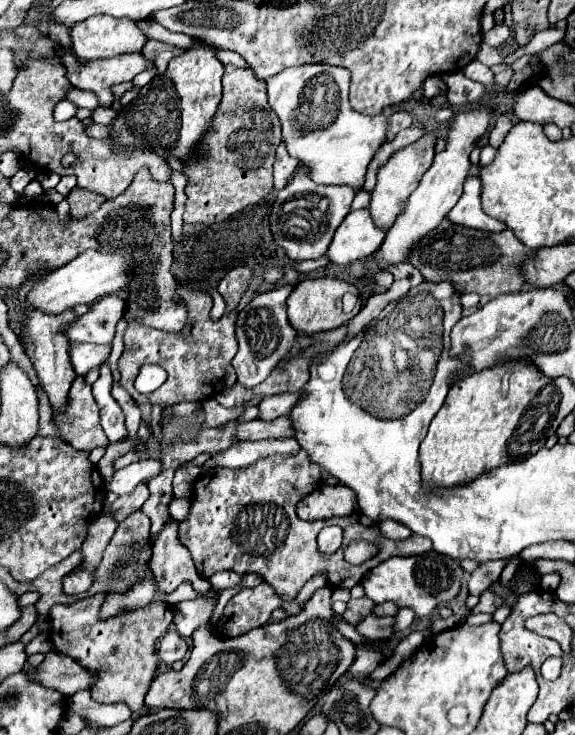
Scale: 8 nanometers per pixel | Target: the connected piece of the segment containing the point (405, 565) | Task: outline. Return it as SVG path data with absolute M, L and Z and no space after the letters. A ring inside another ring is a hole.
M432 550L422 556L410 556L410 558L394 556L390 560L384 560L382 564L378 564L378 568L372 568L366 574L366 578L362 580L362 586L366 590L366 596L376 604L392 600L398 608L410 606L414 608L416 616L424 618L434 614L434 610L442 602L452 600L460 592L462 578L464 578L464 572L458 560L450 560L448 556L442 556Z

